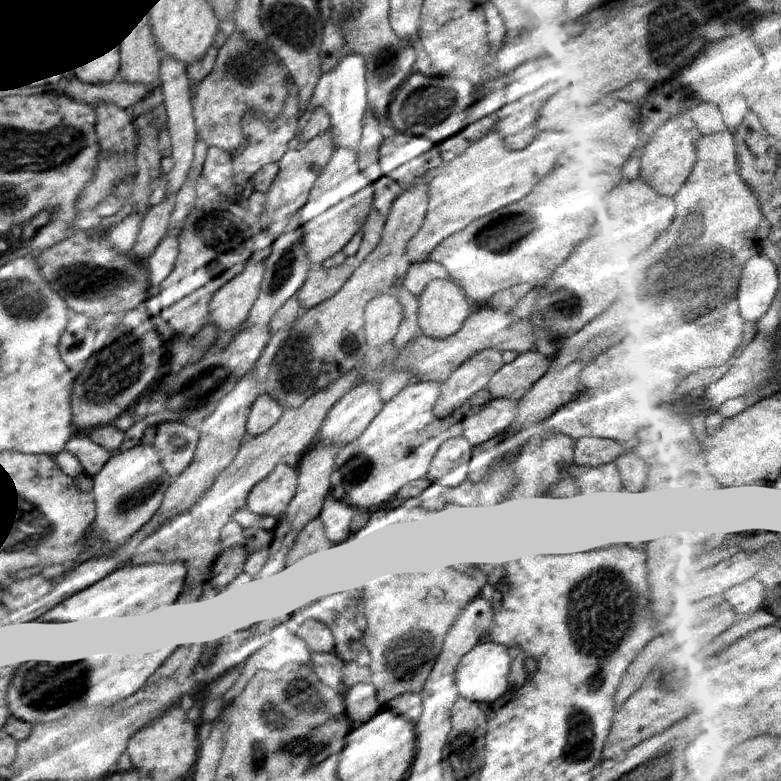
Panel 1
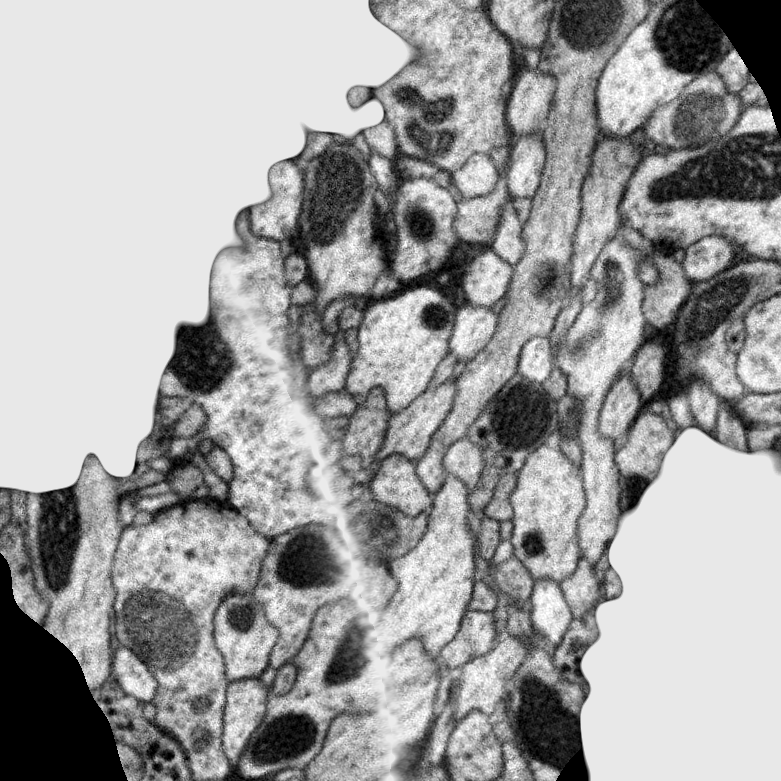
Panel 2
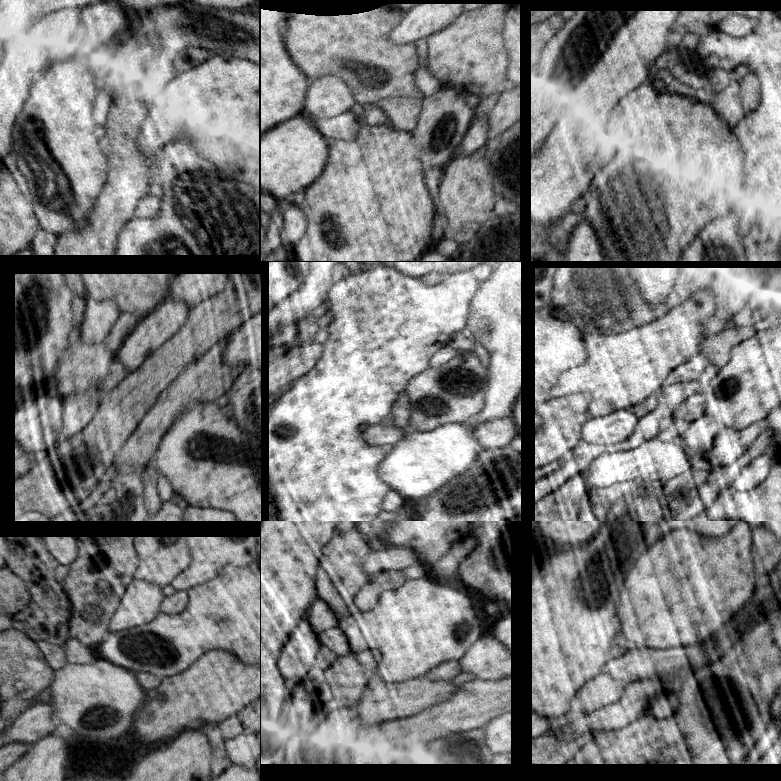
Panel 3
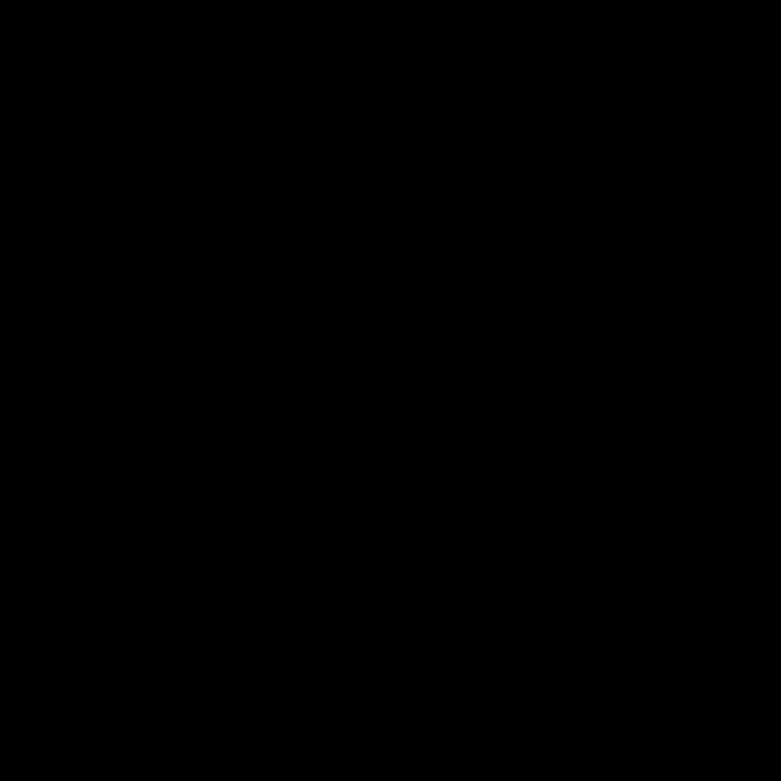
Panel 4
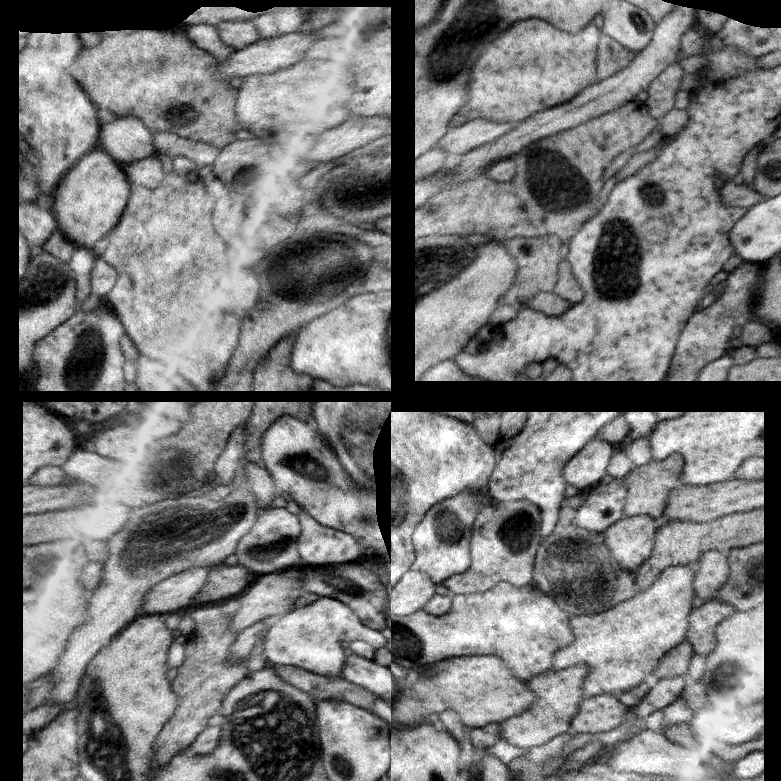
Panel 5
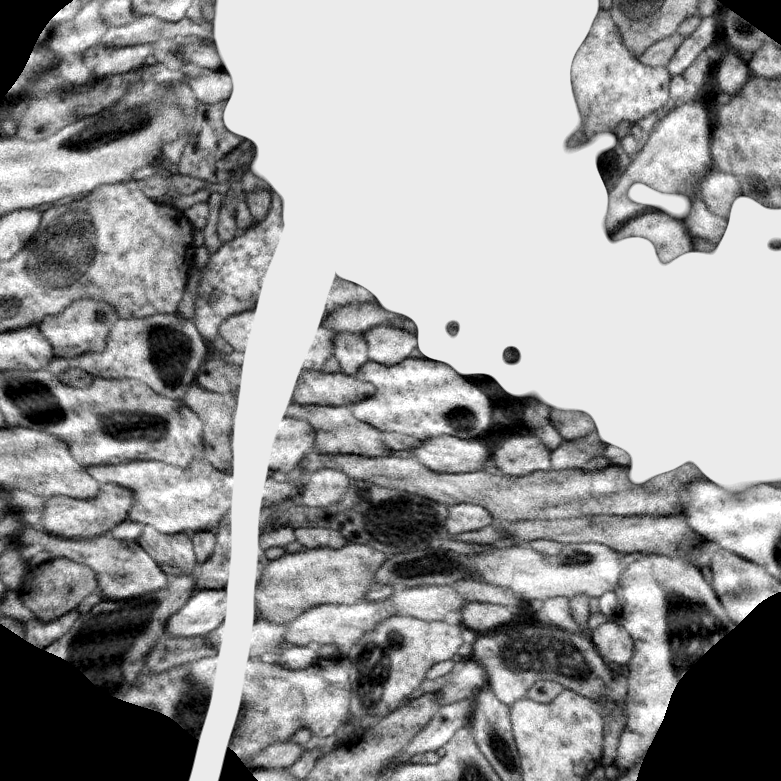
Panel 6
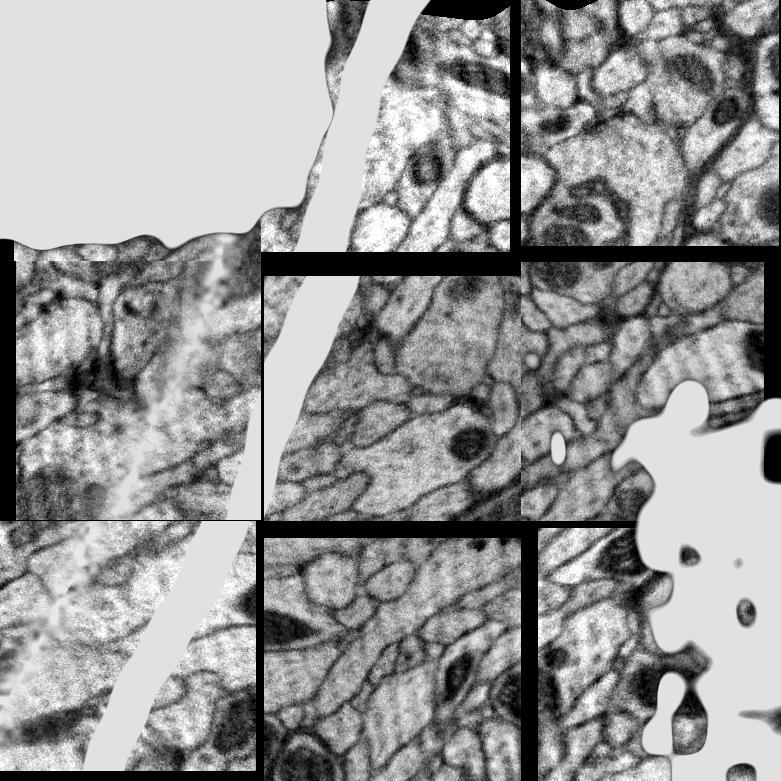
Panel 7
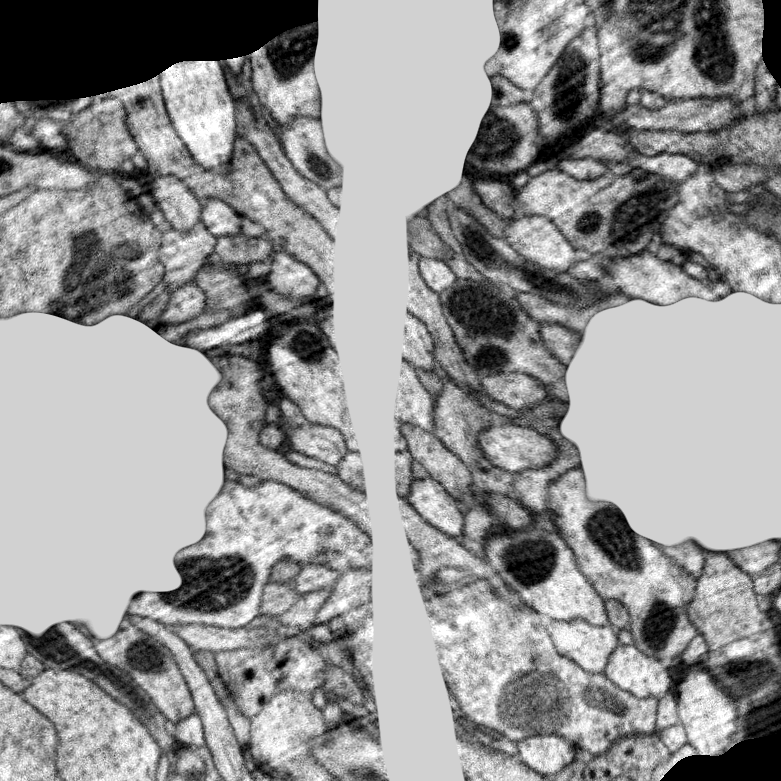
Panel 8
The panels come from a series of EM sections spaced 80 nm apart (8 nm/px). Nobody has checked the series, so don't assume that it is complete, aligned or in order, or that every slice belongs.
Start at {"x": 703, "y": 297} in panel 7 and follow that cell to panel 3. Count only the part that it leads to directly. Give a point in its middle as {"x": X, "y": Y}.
{"x": 465, "y": 195}

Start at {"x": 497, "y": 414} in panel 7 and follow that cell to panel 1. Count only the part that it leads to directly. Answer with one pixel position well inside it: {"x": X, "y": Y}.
{"x": 335, "y": 518}

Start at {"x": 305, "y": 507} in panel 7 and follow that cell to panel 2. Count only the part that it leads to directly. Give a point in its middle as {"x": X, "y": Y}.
{"x": 367, "y": 434}

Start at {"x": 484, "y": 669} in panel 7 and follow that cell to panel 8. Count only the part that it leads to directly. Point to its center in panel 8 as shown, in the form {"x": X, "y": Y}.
{"x": 536, "y": 237}

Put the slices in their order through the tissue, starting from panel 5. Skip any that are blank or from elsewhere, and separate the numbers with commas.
5, 3, 2, 6, 8, 1, 7

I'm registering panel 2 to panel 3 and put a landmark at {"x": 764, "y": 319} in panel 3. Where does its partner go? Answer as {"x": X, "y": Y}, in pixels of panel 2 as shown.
{"x": 513, "y": 457}

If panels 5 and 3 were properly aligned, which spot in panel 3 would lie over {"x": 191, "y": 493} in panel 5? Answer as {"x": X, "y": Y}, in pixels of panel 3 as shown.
{"x": 90, "y": 497}

